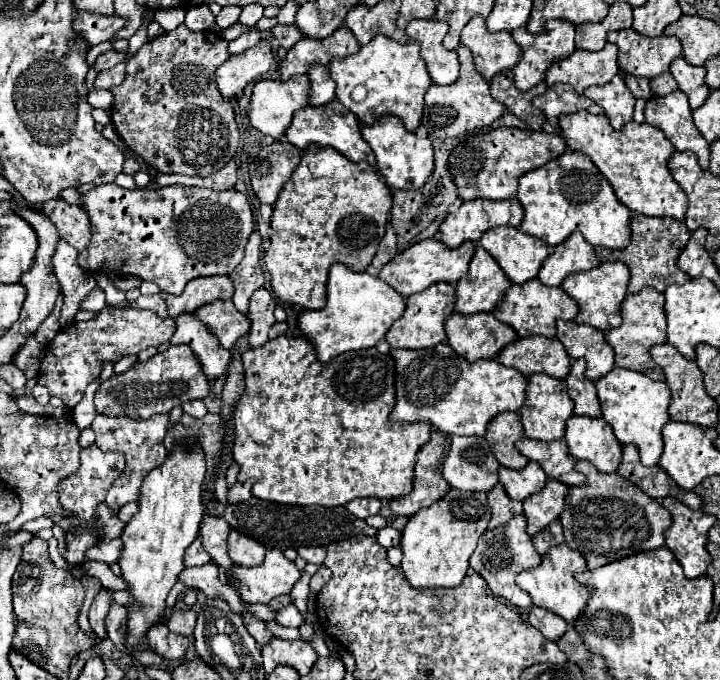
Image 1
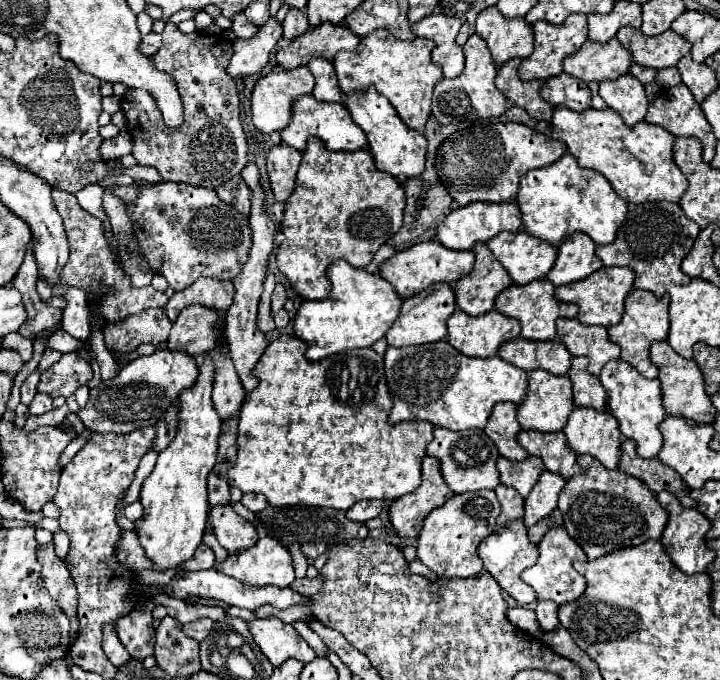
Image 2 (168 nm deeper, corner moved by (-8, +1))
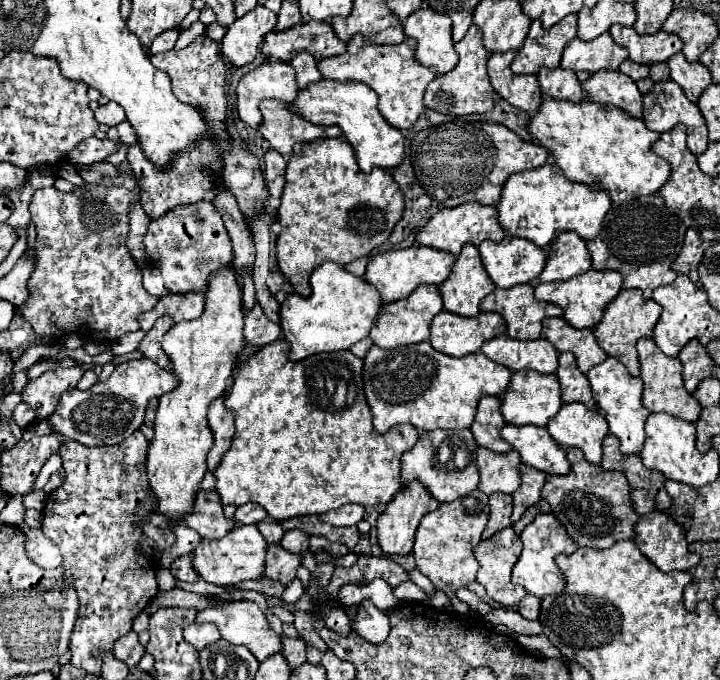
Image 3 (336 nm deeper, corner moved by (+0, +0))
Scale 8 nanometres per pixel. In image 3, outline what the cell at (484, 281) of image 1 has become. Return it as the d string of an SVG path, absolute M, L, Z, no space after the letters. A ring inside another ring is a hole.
M473 244L463 246L451 274L439 286L445 310L459 316L477 316L479 302L493 290L495 284L481 266L479 250Z

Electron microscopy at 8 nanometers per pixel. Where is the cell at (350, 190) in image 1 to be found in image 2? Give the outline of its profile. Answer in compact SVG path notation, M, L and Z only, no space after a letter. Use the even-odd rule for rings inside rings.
M311 137L307 141L307 149L303 151L303 159L301 159L301 165L299 165L299 171L297 171L297 181L295 181L295 189L291 193L291 197L287 199L285 203L285 215L283 215L283 221L281 221L281 233L285 235L285 241L279 245L277 249L277 267L279 271L287 277L289 285L293 287L293 291L303 297L303 299L325 299L331 291L331 281L327 279L327 269L329 265L335 261L335 259L347 259L349 265L353 267L367 267L373 259L373 255L377 253L377 249L381 245L385 245L389 239L391 239L391 233L397 233L401 223L403 223L403 209L405 209L405 193L403 193L403 187L387 173L381 173L377 167L375 167L375 161L373 161L373 155L369 149L359 149L359 151L329 151L325 149L323 141L319 141L317 137Z

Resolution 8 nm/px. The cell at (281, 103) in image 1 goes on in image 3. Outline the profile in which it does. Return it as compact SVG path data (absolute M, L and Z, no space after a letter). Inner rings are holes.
M263 62L259 68L247 72L237 84L237 114L247 126L257 128L261 122L259 102L265 98L285 100L285 96L297 94L295 70L289 62Z

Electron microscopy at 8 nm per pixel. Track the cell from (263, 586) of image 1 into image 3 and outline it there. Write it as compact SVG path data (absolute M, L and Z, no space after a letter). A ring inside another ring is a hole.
M235 526L221 540L201 540L193 550L193 568L205 582L217 586L229 586L261 578L265 554L267 554L267 542L257 530L257 526Z

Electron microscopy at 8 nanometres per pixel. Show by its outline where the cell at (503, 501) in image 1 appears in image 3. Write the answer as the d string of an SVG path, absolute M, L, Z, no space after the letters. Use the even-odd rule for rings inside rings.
M491 494L489 496L489 506L491 506L491 514L489 514L489 522L485 526L483 538L491 538L495 532L511 526L511 496L509 494Z

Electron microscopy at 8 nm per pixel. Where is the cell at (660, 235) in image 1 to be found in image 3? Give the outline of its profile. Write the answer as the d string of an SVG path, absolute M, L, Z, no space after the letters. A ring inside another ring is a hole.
M651 194L651 196L643 196L637 200L613 206L603 220L603 230L599 232L599 236L587 240L587 248L591 252L595 270L621 272L623 274L623 288L639 288L643 292L643 296L649 300L655 288L667 286L677 278L677 274L671 270L671 264L679 256L679 250L681 250L683 238L685 238L685 230L687 228L683 226L683 222L677 218L677 214L673 210L669 210L665 206L663 198L659 198L657 194Z

